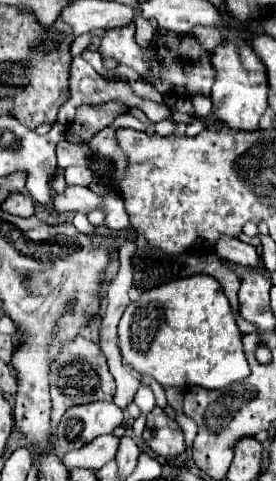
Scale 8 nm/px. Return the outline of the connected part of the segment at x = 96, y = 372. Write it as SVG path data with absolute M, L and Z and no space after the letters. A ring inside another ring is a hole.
M77 336L71 342L61 344L61 350L49 366L49 386L51 386L51 434L55 434L61 416L77 404L89 404L95 400L113 400L115 394L115 380L107 370L107 360L99 346L91 340Z

